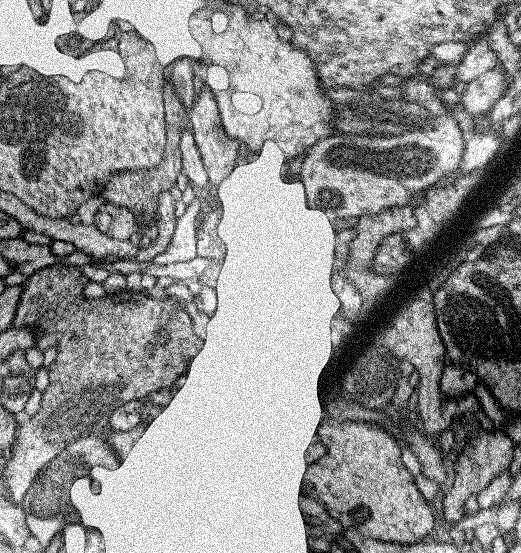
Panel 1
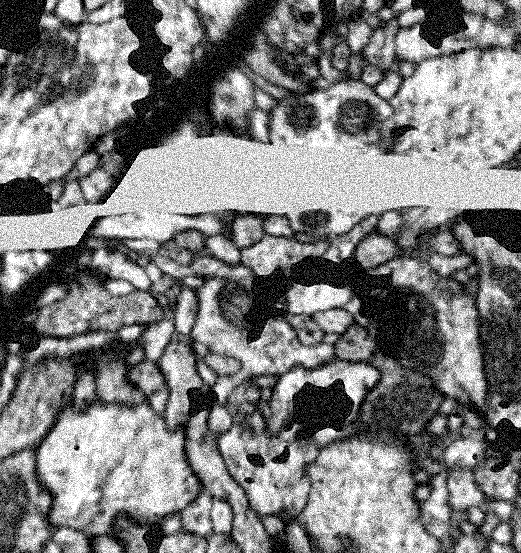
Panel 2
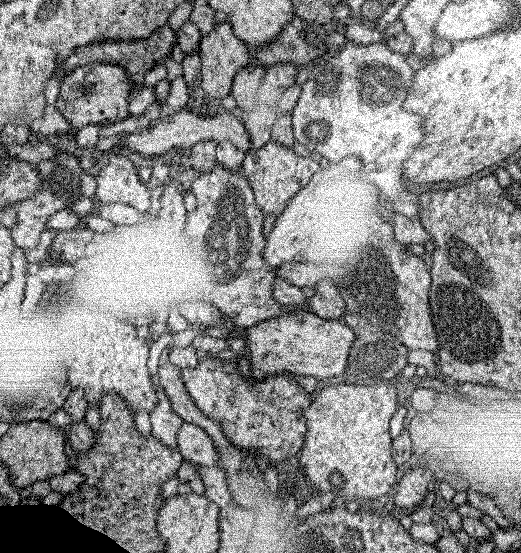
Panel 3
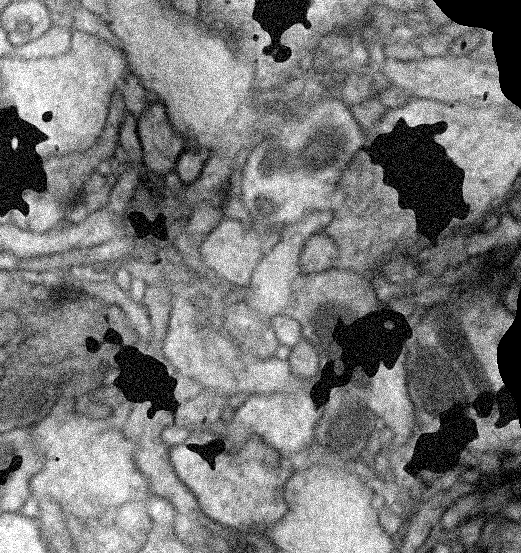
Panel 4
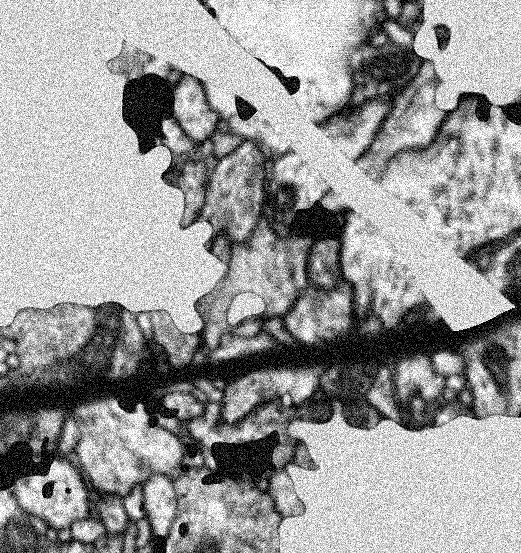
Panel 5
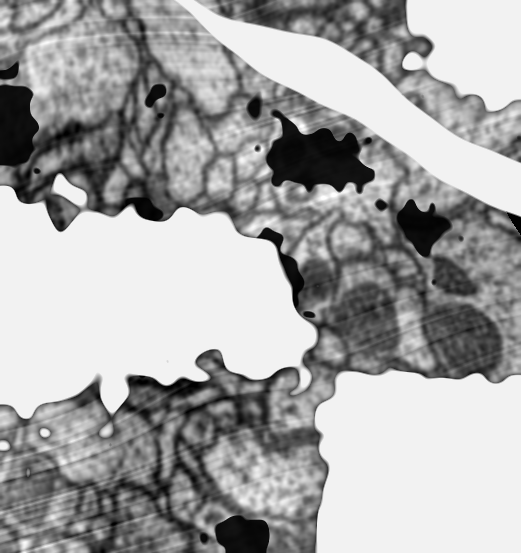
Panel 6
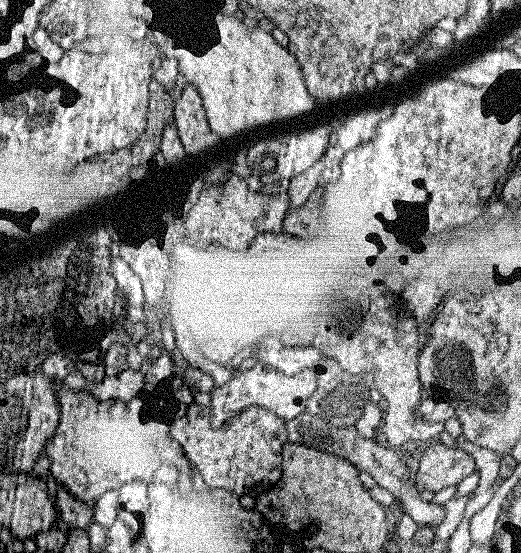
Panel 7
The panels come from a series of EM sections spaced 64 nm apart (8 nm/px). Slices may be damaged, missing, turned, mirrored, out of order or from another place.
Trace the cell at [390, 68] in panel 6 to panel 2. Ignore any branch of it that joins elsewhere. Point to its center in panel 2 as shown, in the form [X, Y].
[380, 52]

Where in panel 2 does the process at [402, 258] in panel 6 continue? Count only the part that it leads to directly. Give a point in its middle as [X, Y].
[444, 265]

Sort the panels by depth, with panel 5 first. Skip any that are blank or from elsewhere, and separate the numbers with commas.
5, 7, 1, 4, 2, 3, 6

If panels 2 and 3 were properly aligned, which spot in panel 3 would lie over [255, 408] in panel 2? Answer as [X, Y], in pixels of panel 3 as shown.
[223, 357]

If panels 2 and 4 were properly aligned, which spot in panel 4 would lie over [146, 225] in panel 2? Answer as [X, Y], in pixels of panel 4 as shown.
[111, 225]

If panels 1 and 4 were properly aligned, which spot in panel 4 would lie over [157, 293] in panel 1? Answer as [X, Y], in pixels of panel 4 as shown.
[87, 283]

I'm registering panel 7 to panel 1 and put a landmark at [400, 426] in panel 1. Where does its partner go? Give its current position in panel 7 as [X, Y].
[364, 445]

